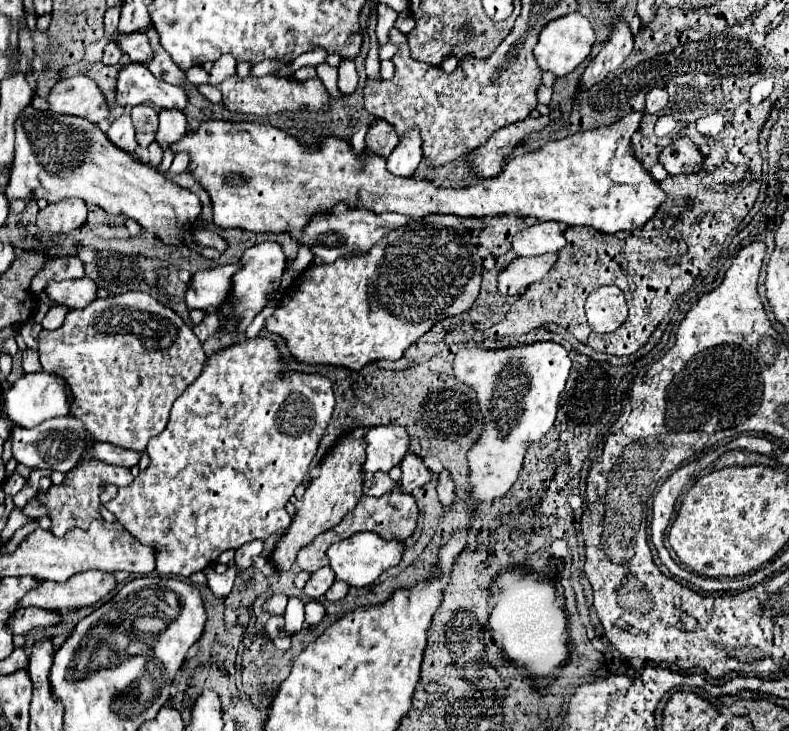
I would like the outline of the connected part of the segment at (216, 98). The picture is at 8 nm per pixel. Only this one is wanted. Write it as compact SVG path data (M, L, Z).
M204 84L197 87L199 92L204 95L207 99L209 99L213 103L219 103L222 101L222 93L221 91L212 85Z

